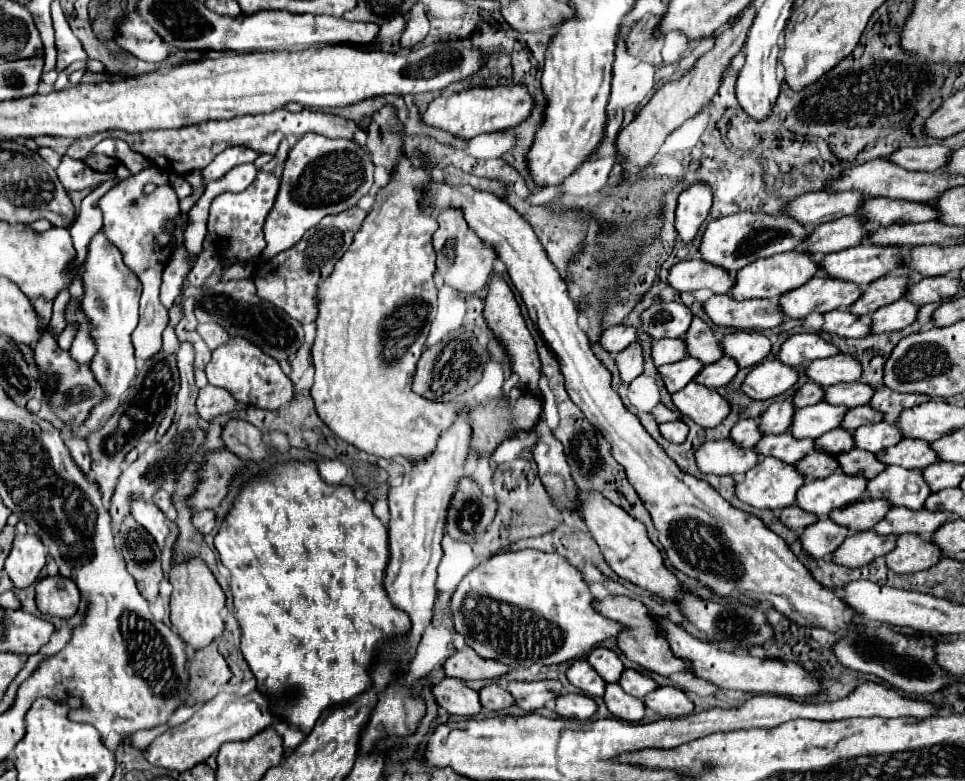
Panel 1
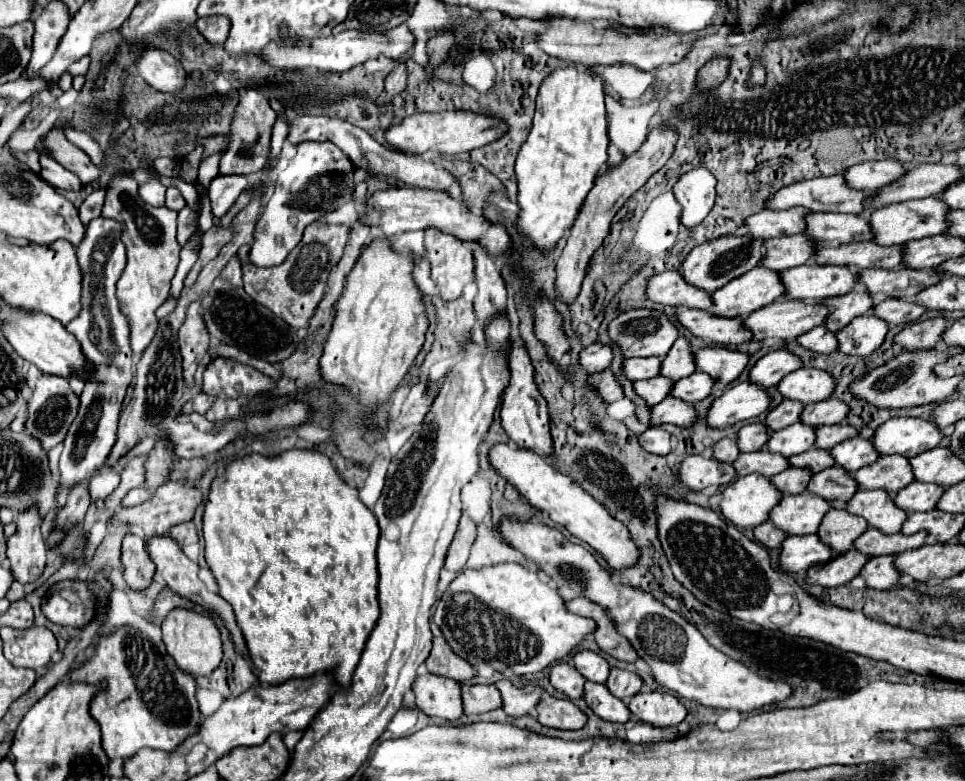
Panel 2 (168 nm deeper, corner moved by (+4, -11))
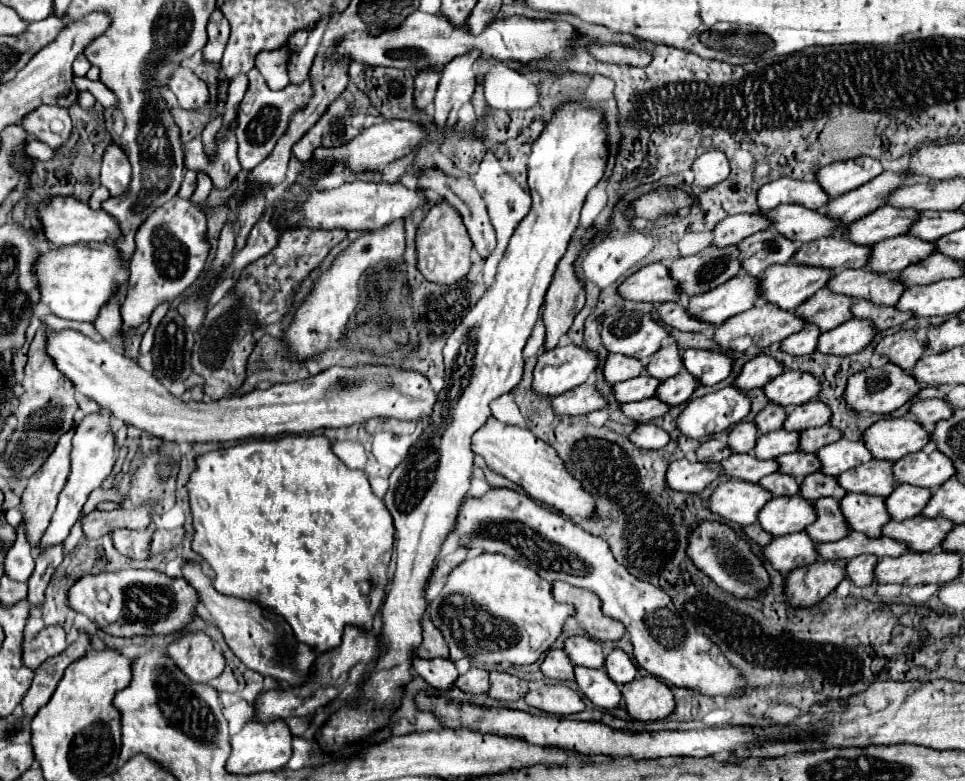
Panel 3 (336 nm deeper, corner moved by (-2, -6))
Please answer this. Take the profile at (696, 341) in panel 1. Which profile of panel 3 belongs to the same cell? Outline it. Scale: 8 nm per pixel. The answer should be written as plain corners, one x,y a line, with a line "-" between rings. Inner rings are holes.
670,344
668,348
660,348
652,360
648,362
646,366
646,372
658,380
666,380
674,374
666,374
666,372
682,372
684,370
684,362
680,362
682,354
680,354
680,348
678,344

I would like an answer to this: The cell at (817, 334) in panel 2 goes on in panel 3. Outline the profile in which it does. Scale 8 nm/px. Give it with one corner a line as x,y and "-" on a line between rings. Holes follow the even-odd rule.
806,324
800,332
792,334
792,338
782,340
780,348
792,356
804,356
804,354
812,354
816,350
816,342
820,338
820,328

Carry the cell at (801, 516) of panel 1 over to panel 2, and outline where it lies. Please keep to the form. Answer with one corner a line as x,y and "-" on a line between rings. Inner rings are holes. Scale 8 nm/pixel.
770,521
758,525
752,529
754,537
764,545
764,547
770,547
770,549
778,549
782,545
782,539
786,535
782,535
782,531
778,531
776,527
770,527

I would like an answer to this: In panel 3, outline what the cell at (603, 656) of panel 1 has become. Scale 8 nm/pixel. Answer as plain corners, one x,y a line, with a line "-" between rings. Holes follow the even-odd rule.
574,636
568,638
564,644
564,650
568,652
570,660
576,666
586,666
586,668
602,668
604,666
604,650
600,642
588,638
588,636

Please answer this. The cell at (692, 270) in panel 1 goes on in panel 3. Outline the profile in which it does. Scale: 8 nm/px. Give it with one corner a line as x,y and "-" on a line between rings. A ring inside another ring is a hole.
648,264
634,272
620,286
620,296
626,300
642,300
642,302
676,302
684,294
676,290
676,282
668,274
664,264

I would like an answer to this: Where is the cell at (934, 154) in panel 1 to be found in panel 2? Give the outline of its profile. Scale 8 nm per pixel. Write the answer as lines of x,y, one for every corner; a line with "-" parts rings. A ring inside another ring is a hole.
894,159
866,161
866,163
848,167
844,171
844,179
846,179
846,185
852,189
876,191
878,187
898,179
898,175
902,175
902,171
904,171
902,163
896,163

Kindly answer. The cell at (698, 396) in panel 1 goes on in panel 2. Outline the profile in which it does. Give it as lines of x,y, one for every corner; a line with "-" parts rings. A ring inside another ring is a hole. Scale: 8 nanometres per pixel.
666,397
664,401
660,401
658,405
654,405
650,409
650,423
652,425
674,423
680,427
688,427
688,425
692,425
694,417
696,417
694,407
688,403
682,403
680,399
674,399
674,397

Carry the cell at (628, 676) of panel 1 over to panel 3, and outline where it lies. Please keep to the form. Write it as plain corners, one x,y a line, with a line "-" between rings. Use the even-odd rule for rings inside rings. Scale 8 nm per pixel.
620,648
612,650
608,656
606,656
606,672
608,676
612,678
612,682
616,682
618,686
622,684
628,684
636,678
638,674
638,666
628,658
628,654

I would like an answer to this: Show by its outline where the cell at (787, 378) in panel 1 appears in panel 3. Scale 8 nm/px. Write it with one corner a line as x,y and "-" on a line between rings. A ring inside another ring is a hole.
734,386
692,400
678,418
678,428
690,438
722,432
742,422
752,408
746,392

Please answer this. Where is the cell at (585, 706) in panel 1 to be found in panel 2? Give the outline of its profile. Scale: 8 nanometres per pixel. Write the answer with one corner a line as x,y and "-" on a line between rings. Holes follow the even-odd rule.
544,697
538,705
538,721
556,729
580,729
586,723
586,715
568,699

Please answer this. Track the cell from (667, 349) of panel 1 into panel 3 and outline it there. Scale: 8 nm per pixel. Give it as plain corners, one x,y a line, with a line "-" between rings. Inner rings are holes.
610,354
604,364
604,376
610,384
636,378
640,376
640,372
644,372
644,362
640,362
638,358
622,356
622,354

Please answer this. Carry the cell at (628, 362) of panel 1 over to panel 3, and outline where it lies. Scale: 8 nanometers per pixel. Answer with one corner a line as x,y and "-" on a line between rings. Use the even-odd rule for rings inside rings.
584,382
582,386
576,386
560,396
554,396
552,408
558,414
588,414
592,410
604,408
608,400
590,384

